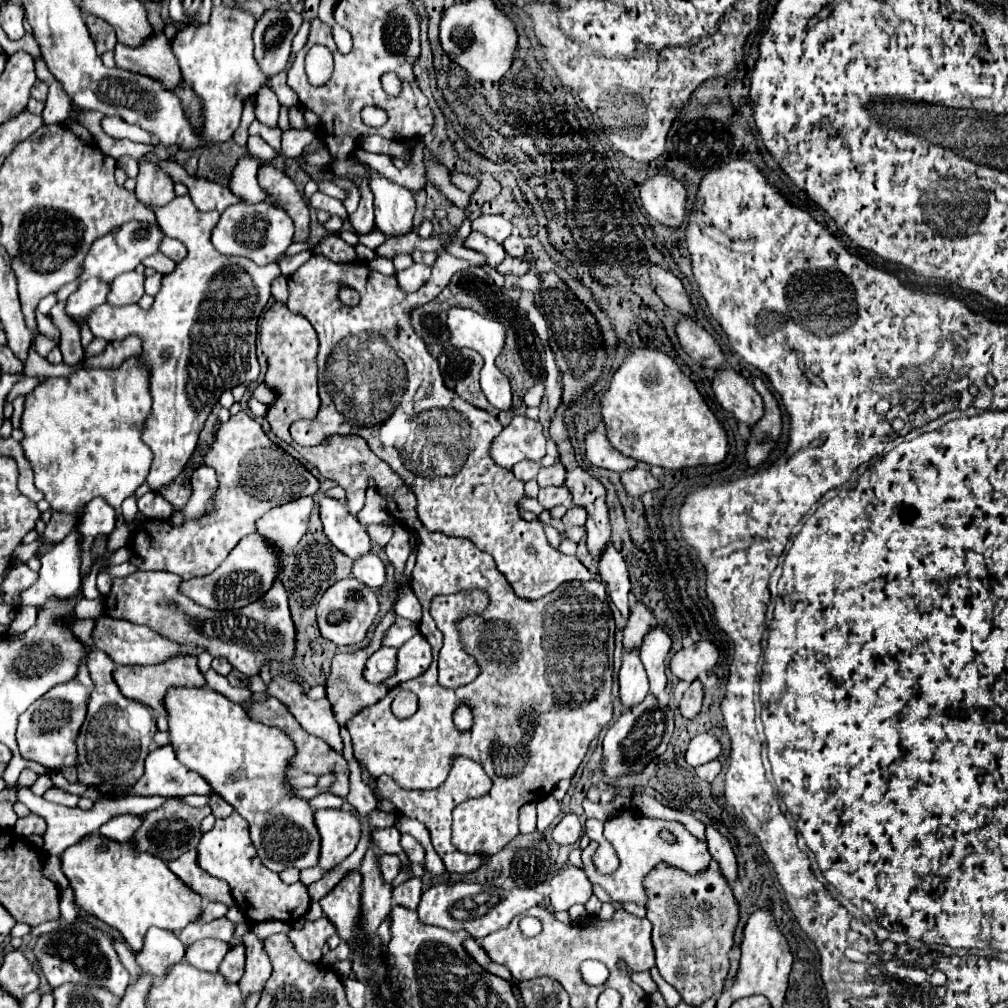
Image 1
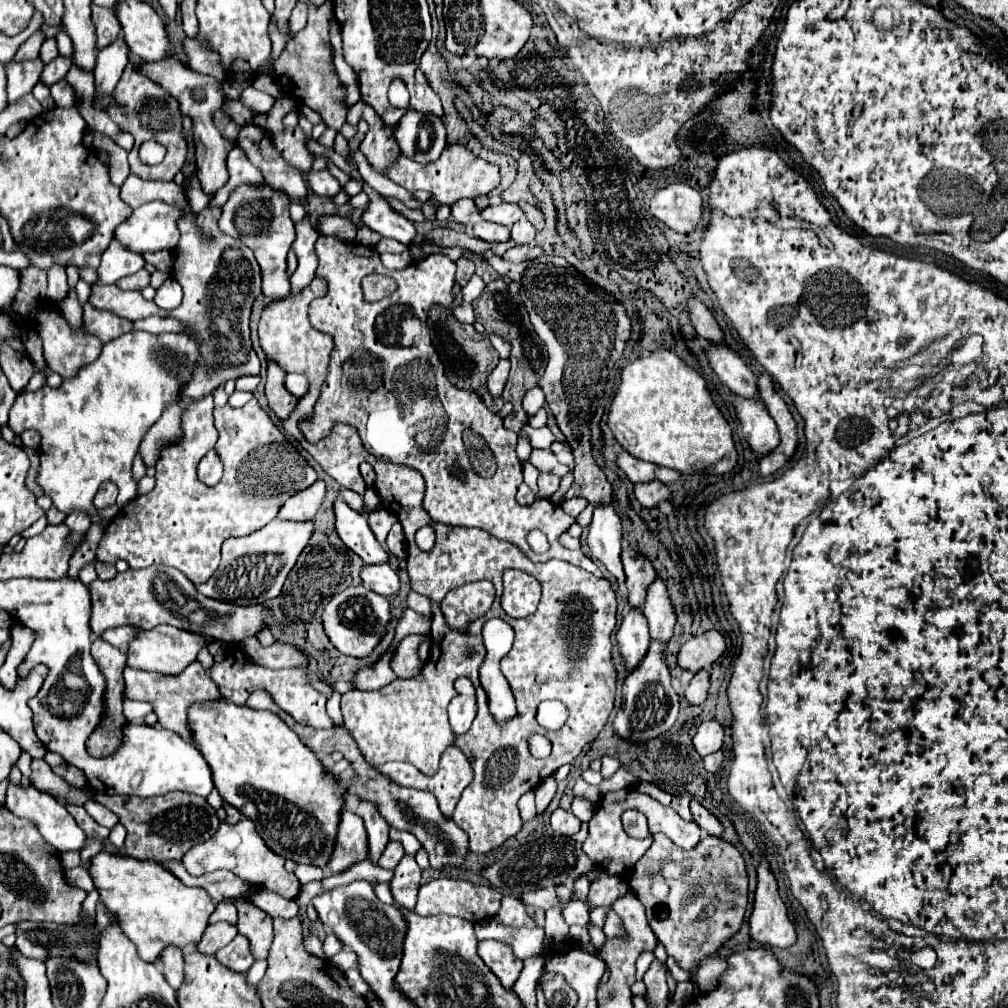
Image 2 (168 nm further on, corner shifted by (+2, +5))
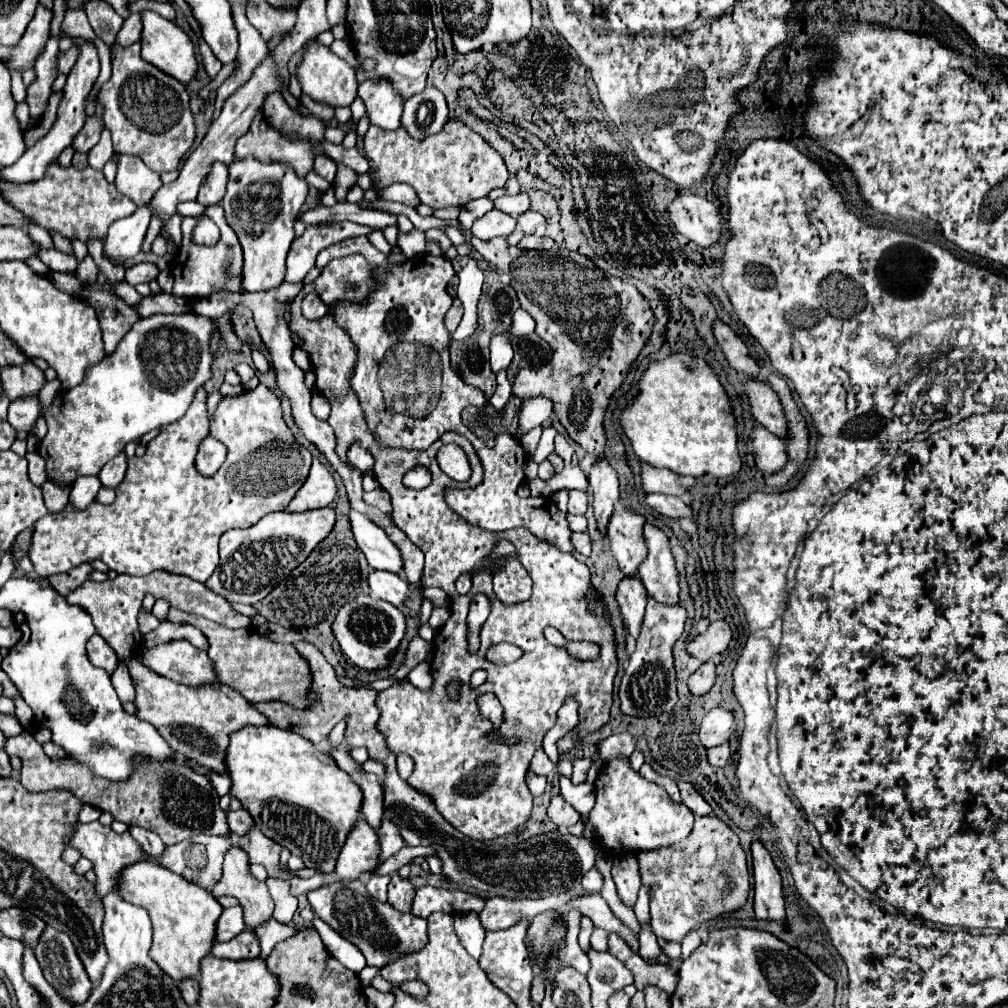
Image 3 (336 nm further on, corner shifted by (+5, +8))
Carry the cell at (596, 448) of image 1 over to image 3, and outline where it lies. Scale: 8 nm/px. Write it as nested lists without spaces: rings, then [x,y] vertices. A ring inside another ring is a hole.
[[[641,462],[641,486],[645,492],[661,492],[661,494],[673,494],[673,496],[685,494],[685,488],[679,486],[675,472],[655,468],[645,462]]]

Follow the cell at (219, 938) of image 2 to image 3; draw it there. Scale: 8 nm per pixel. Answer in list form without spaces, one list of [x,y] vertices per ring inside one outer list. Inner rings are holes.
[[[233,906],[227,908],[219,922],[217,922],[217,932],[215,932],[215,940],[217,942],[227,942],[231,938],[235,938],[239,932],[245,930],[245,922],[243,922],[243,910],[241,906]]]

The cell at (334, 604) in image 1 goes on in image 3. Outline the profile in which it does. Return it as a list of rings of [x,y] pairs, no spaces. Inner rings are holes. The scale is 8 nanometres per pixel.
[[[357,596],[355,600],[343,604],[335,616],[333,636],[337,638],[345,658],[365,670],[381,670],[389,664],[391,654],[399,646],[405,634],[405,616],[393,604],[371,596]]]

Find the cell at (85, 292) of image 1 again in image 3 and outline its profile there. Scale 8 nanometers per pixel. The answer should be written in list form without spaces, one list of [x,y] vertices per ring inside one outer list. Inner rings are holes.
[[[143,206],[137,208],[133,216],[121,218],[115,224],[111,224],[103,242],[103,254],[117,264],[125,264],[133,256],[137,256],[141,252],[141,244],[149,228],[149,220],[151,212]]]

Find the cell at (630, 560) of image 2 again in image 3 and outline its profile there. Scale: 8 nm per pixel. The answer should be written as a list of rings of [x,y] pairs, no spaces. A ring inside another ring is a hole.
[[[631,510],[613,512],[607,524],[607,540],[611,554],[619,562],[625,578],[637,576],[639,564],[647,558],[647,544],[643,544],[645,518]]]

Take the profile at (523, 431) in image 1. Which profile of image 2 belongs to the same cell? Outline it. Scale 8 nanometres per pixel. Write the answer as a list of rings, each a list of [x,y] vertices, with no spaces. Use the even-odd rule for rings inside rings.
[[[526,425],[524,429],[526,429],[528,435],[530,435],[532,447],[538,447],[538,449],[550,449],[550,445],[556,441],[554,433],[552,433],[548,427],[544,427],[544,429],[532,429],[532,427]]]

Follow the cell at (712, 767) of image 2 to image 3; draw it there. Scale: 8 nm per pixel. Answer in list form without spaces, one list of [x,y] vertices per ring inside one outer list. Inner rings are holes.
[[[723,744],[723,746],[715,746],[711,750],[707,750],[707,760],[711,766],[725,766],[727,760],[729,760],[729,744]]]

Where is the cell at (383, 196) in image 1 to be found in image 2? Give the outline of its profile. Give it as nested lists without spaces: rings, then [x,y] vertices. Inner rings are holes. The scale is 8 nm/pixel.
[[[364,103],[364,119],[370,125],[360,149],[368,157],[370,165],[376,171],[382,171],[386,163],[394,163],[394,155],[398,155],[398,141],[394,137],[394,131],[384,125],[384,121],[376,115],[374,107]]]

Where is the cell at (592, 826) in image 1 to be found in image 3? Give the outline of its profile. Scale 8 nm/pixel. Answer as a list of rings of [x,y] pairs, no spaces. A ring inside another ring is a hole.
[[[561,776],[559,780],[559,786],[561,786],[561,796],[567,804],[571,804],[583,818],[591,812],[593,804],[595,804],[595,790],[593,790],[593,784],[573,784],[569,778]]]

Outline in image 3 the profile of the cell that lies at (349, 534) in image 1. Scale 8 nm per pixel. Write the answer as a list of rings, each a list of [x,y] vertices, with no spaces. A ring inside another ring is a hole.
[[[351,510],[349,512],[351,532],[359,550],[365,554],[367,562],[375,570],[389,570],[389,572],[403,572],[403,560],[397,546],[387,538],[387,534],[375,526],[365,514]]]

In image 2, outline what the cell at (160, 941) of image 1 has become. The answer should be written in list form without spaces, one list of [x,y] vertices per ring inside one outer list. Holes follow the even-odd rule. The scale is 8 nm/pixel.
[[[170,947],[170,951],[164,951],[164,955],[160,959],[160,967],[162,967],[162,973],[166,975],[166,981],[170,983],[170,987],[174,991],[178,991],[180,985],[184,983],[182,951],[178,951],[176,947]]]

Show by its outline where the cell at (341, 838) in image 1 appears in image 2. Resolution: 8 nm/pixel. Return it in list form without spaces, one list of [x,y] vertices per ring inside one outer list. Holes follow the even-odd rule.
[[[342,811],[342,823],[338,825],[338,839],[330,857],[330,869],[332,873],[342,873],[364,859],[368,859],[368,837],[364,823],[356,813]]]

